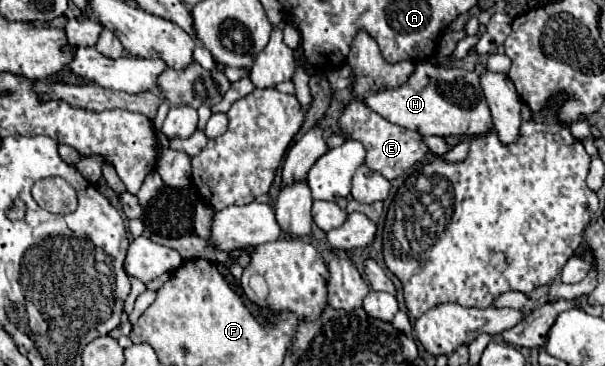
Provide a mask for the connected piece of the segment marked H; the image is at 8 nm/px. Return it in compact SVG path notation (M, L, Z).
M422 61L416 65L414 73L410 75L410 79L404 85L392 87L392 89L378 89L374 93L370 93L368 97L364 97L362 101L366 103L366 107L370 107L374 113L382 115L386 121L406 127L410 131L420 131L422 135L484 135L492 129L492 115L490 109L486 105L482 87L480 87L480 77L482 73L482 65L476 65L474 71L464 71L460 67L446 67L446 65L432 65L428 61Z

